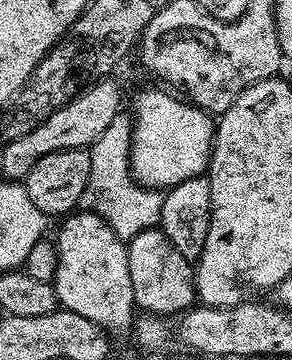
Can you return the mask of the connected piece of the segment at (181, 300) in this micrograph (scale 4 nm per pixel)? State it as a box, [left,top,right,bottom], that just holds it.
[126,227,195,315]

